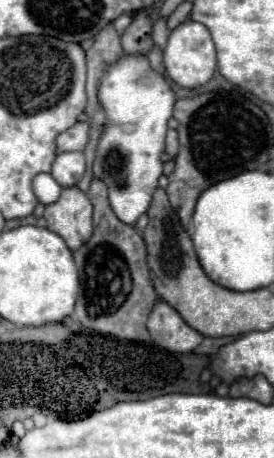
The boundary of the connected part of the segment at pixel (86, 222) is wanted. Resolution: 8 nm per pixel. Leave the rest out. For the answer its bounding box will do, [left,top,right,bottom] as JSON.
[44,186,92,250]

